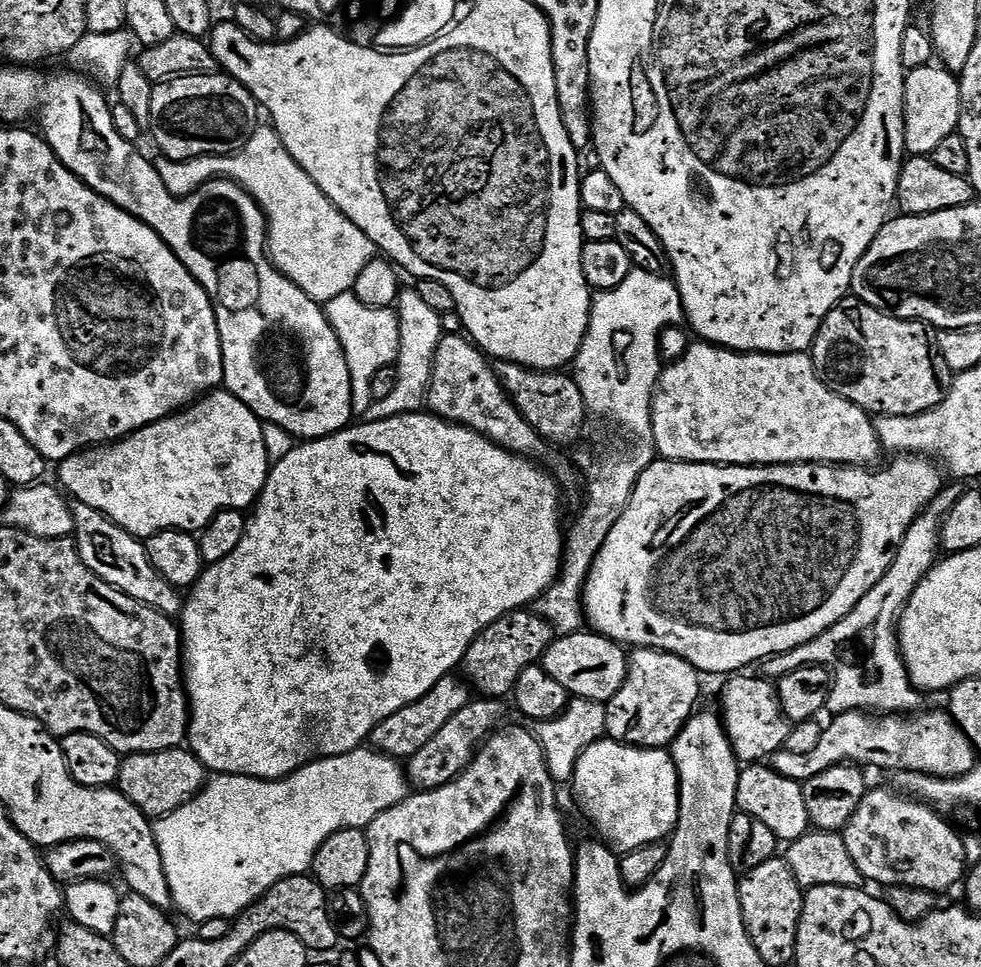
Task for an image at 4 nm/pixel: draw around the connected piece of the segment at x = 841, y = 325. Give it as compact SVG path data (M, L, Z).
M845 298L837 304L834 310L830 310L830 314L822 322L822 326L818 330L816 340L810 349L812 365L816 367L816 372L822 378L822 382L834 394L838 394L842 398L846 398L854 406L858 406L864 412L871 414L873 417L893 416L899 418L901 416L922 416L926 410L930 410L934 406L938 406L946 398L946 394L952 389L954 374L946 366L946 358L942 358L942 354L936 345L936 332L929 328L920 320L899 320L896 316L888 316L885 312L874 310L868 304L863 304L861 300L855 298Z

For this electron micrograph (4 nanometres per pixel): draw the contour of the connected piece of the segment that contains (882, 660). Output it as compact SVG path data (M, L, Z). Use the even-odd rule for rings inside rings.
M945 487L940 495L935 496L927 509L908 527L906 538L902 538L894 562L890 562L890 570L882 574L882 578L869 590L866 598L862 598L862 602L858 602L858 606L854 606L854 610L850 610L846 618L830 626L830 630L826 630L818 638L789 652L783 652L781 656L763 661L763 675L779 678L803 668L805 664L820 664L832 673L827 707L832 716L840 716L844 712L915 713L921 707L919 704L922 696L908 677L908 668L904 665L904 657L900 655L898 621L918 582L922 582L932 565L937 563L936 551L939 553L942 548L942 517L956 505L961 495L961 489Z

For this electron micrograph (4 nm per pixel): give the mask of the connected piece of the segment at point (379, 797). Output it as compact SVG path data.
M368 746L358 747L353 752L347 752L341 756L325 756L323 760L313 760L311 764L302 766L294 774L284 776L281 780L259 780L249 776L213 775L200 789L200 795L195 796L190 802L186 802L178 810L159 817L154 824L158 850L162 854L162 866L166 870L166 882L170 882L170 894L172 895L175 911L178 910L182 915L189 916L193 922L209 920L210 918L222 918L231 921L239 916L241 912L245 912L254 900L261 900L275 884L282 882L282 878L305 875L312 867L314 854L318 854L322 842L326 842L326 838L330 838L330 834L347 828L367 829L368 825L374 822L374 818L378 818L378 814L390 810L396 804L401 804L409 795L409 792L410 785L405 769L392 757L383 756L381 752Z

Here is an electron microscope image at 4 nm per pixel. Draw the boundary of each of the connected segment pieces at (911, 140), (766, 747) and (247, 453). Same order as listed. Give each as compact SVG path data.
M943 66L909 71L904 78L904 147L913 156L931 157L934 146L960 127L960 82Z
M736 674L729 679L732 681L725 686L720 704L724 707L724 731L728 735L728 741L732 743L737 761L744 766L756 766L783 749L793 725L784 716L777 685L771 679L748 675L752 674Z
M213 390L173 416L162 418L122 440L85 448L59 461L58 484L72 500L98 510L137 538L171 531L196 534L214 514L231 508L248 510L255 505L270 471L266 442L262 442L263 429L261 420L237 396L226 390Z

